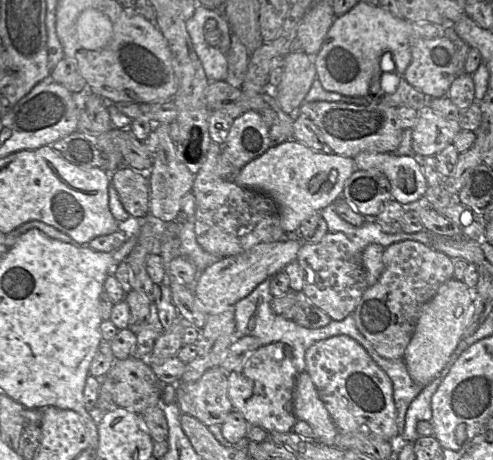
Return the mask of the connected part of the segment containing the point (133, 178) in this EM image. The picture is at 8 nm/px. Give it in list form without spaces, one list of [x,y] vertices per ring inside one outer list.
[[[122,166],[111,174],[111,184],[131,219],[142,219],[149,214],[148,174]]]

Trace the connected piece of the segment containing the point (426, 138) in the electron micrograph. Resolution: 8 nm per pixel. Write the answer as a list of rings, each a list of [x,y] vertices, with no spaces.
[[[429,106],[419,109],[417,117],[412,132],[412,148],[421,157],[435,156],[448,145],[453,145],[461,131],[458,120],[446,119]]]

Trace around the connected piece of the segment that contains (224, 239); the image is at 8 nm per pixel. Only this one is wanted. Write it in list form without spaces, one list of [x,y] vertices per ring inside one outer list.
[[[212,142],[205,162],[194,178],[191,193],[195,199],[194,230],[198,244],[205,251],[225,258],[261,243],[282,240],[286,232],[281,226],[276,202],[260,191],[218,177],[216,166],[221,154],[221,146]]]

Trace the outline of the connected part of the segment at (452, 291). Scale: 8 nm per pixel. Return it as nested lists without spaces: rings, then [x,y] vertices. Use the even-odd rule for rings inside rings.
[[[454,278],[443,283],[434,297],[420,310],[412,338],[403,360],[413,381],[427,386],[445,368],[473,316],[474,292]]]

